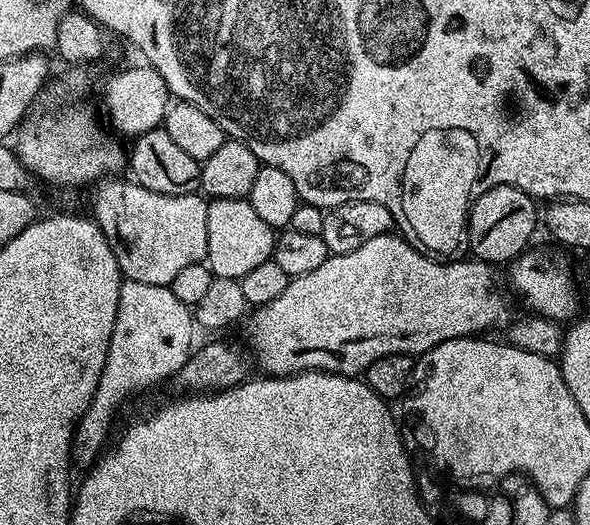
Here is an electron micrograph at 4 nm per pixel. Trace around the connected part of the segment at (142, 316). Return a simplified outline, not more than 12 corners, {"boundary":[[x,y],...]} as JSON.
{"boundary":[[124,279],[101,382],[71,439],[90,469],[130,396],[178,377],[192,309]]}

